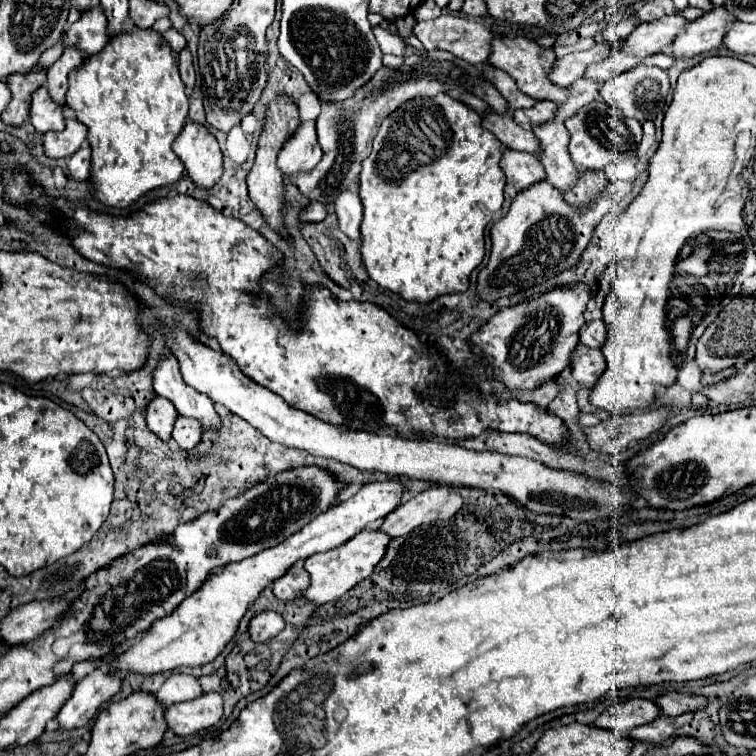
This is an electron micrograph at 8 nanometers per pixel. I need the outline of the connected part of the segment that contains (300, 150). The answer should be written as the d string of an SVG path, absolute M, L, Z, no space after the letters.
M301 122L297 132L285 140L277 156L277 168L289 176L295 172L307 172L317 166L321 160L321 146L317 142L315 122Z

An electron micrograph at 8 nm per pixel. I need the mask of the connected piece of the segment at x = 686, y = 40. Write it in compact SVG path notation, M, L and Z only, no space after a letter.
M715 8L701 18L689 22L683 32L679 32L673 40L669 54L673 58L693 58L703 52L711 52L713 48L721 46L725 28L729 28L729 24L733 22L733 16L725 14L723 8Z

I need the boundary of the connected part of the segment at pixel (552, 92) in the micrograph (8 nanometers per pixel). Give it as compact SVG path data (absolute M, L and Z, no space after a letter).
M495 36L491 40L491 54L487 58L487 62L499 70L505 70L519 86L519 90L535 100L551 100L555 104L561 104L567 98L567 90L565 88L557 88L555 84L549 84L549 68L553 66L555 60L555 52L551 48L541 48L539 44L535 44L529 38L523 36Z

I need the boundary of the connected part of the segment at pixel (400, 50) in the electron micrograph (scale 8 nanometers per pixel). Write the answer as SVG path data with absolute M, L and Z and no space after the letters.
M375 26L375 28L373 28L373 34L375 34L375 38L377 38L383 54L404 55L406 44L400 36L385 32L381 26Z

